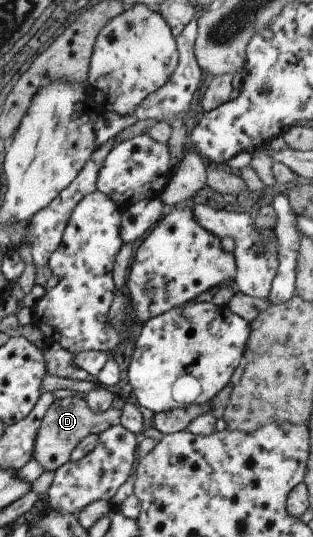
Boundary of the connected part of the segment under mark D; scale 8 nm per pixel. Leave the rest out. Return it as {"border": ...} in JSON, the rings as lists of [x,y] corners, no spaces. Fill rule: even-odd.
{"border":[[[72,394],[70,397],[54,399],[41,419],[34,440],[32,459],[39,461],[43,471],[55,470],[64,462],[70,460],[70,452],[87,435],[99,434],[107,427],[119,423],[121,411],[108,408],[103,412],[93,412],[85,402],[82,394]]]}

